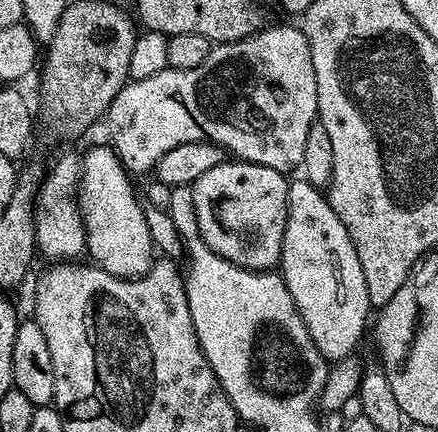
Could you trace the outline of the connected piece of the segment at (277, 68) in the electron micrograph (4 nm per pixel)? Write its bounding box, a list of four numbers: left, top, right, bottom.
[106,25,318,175]

